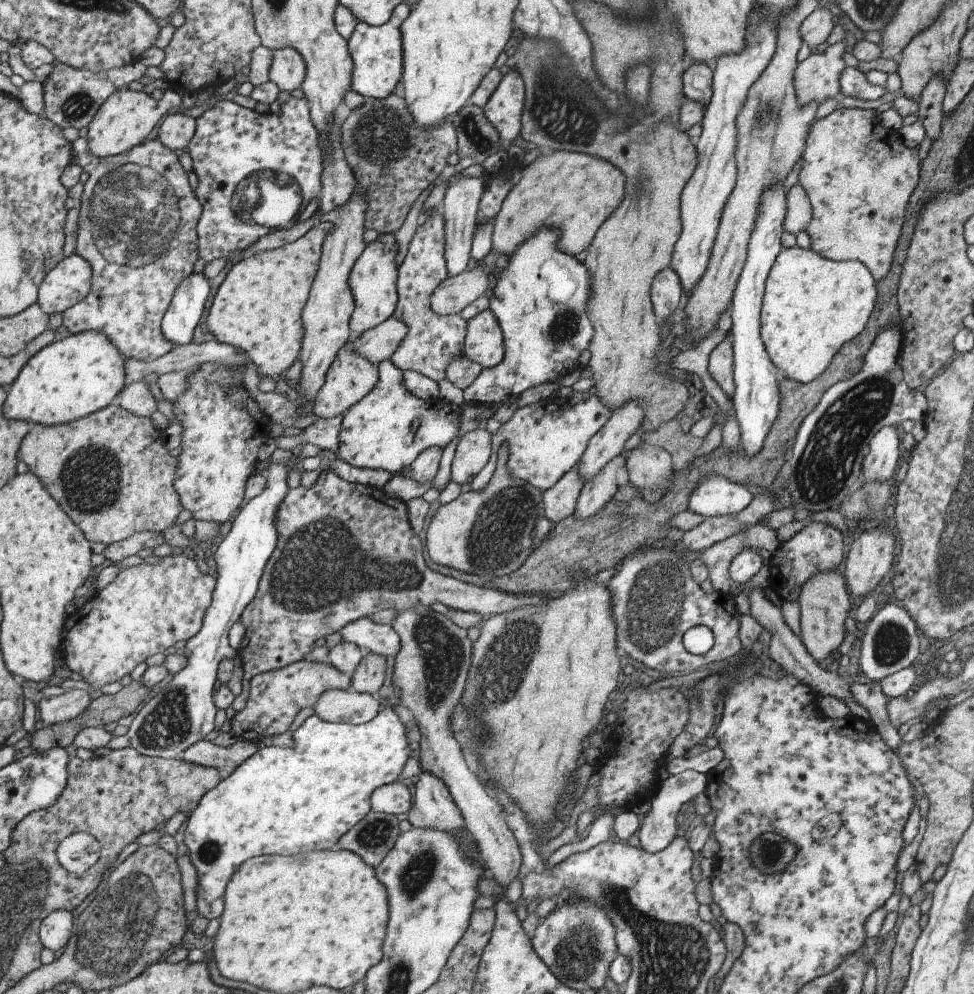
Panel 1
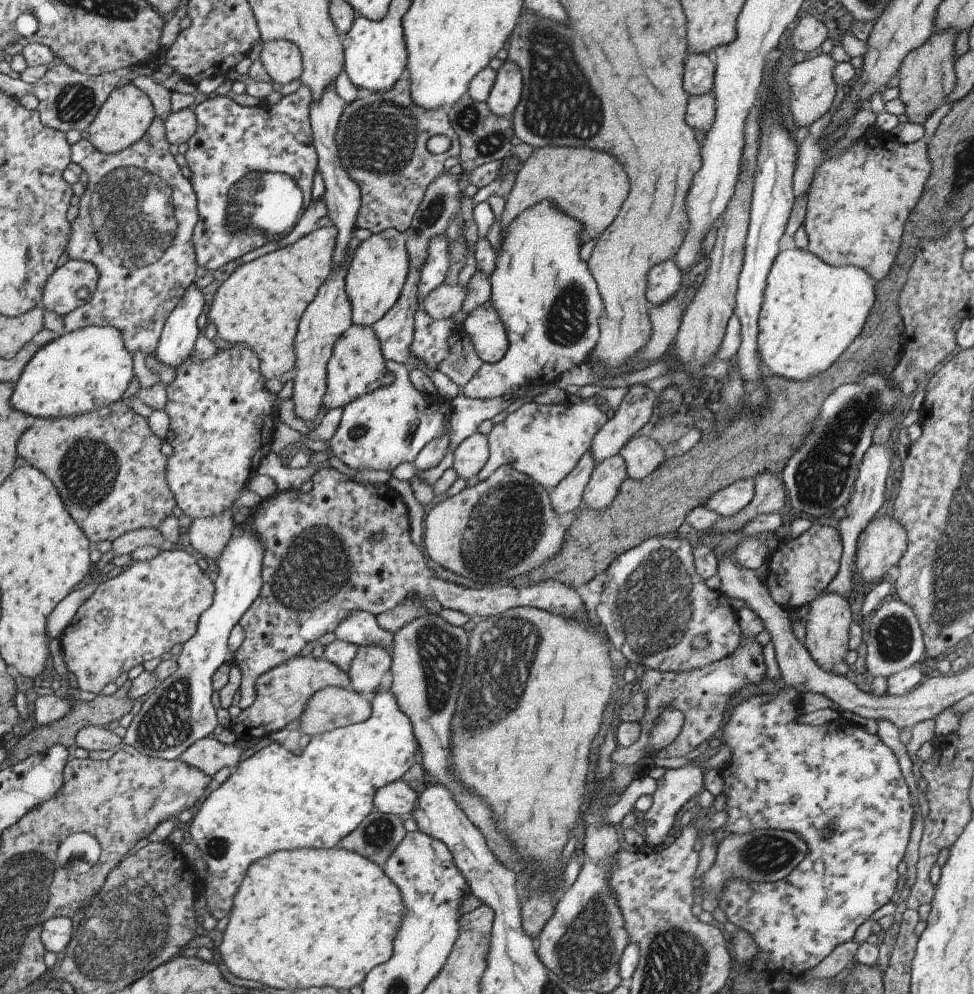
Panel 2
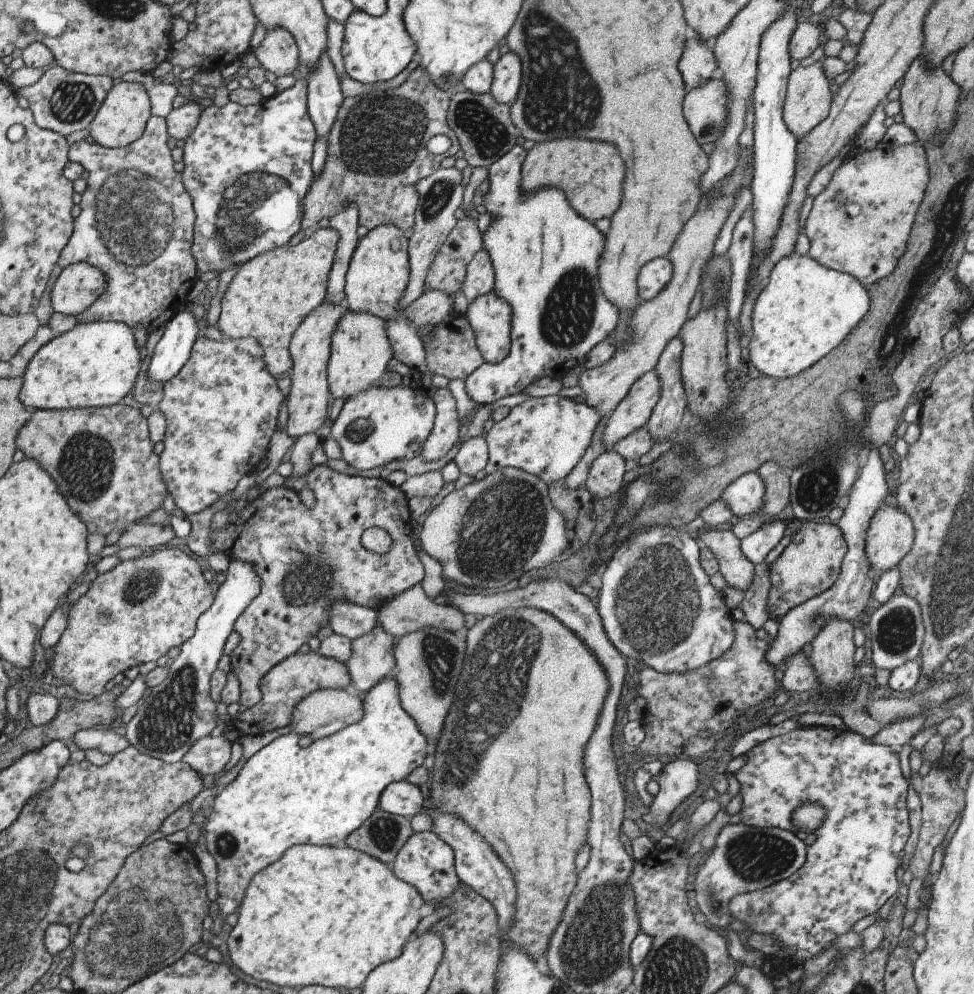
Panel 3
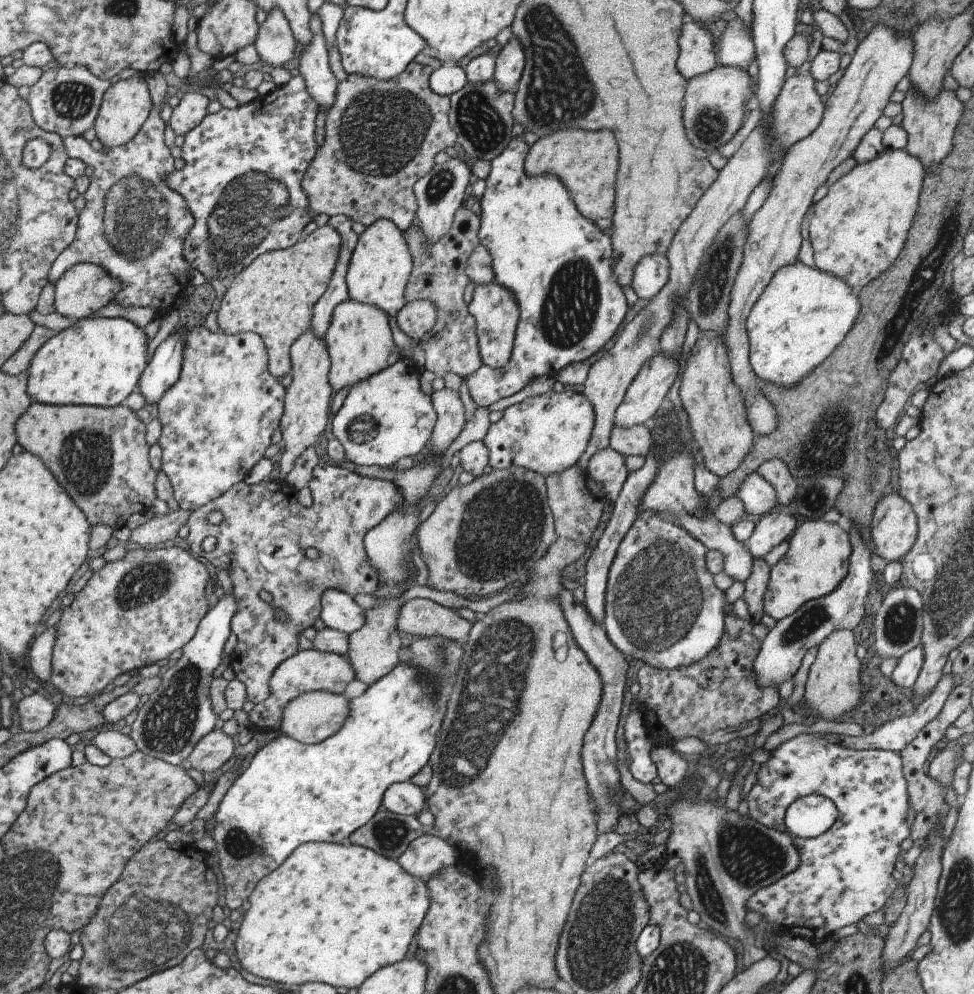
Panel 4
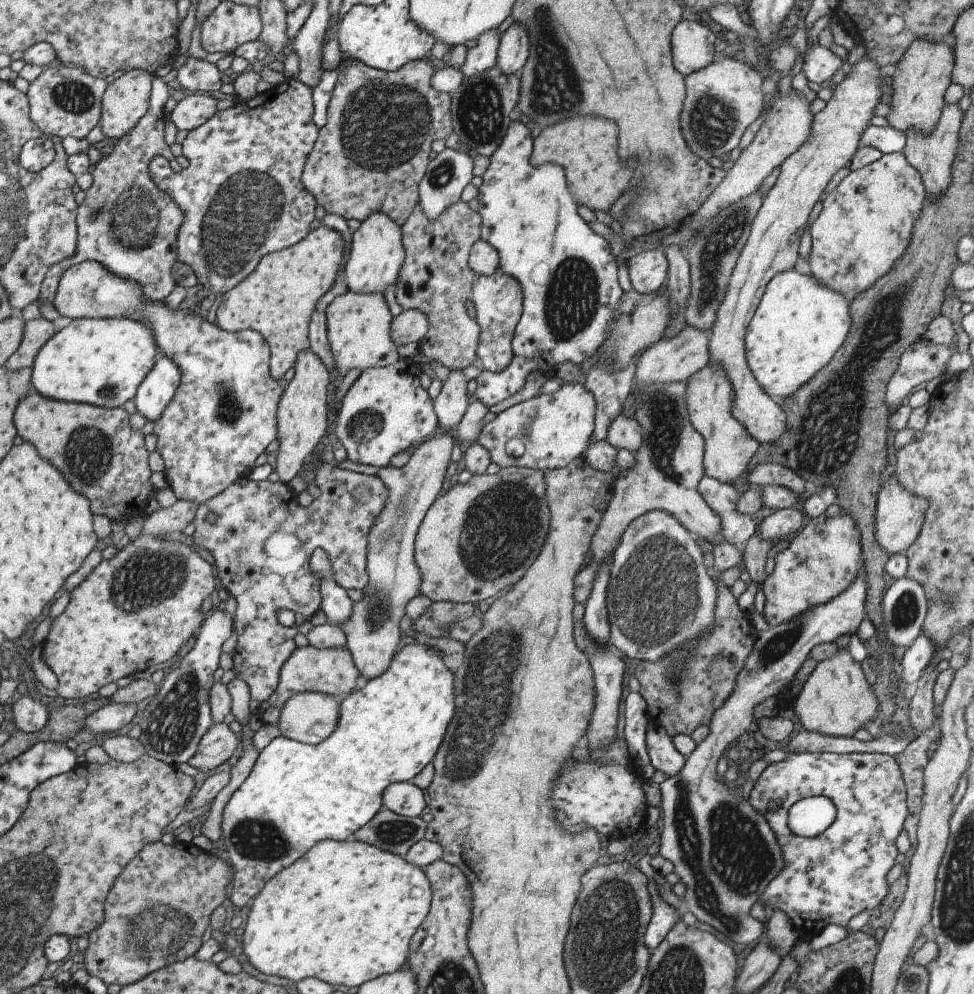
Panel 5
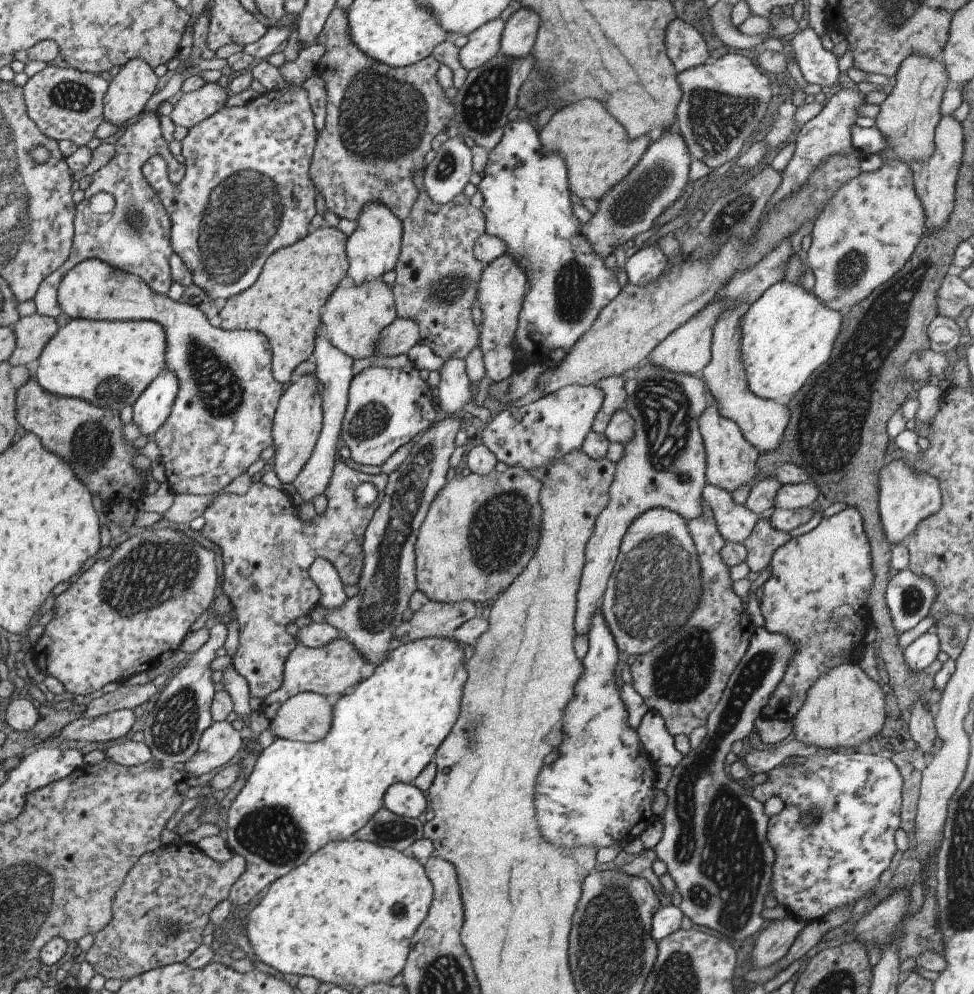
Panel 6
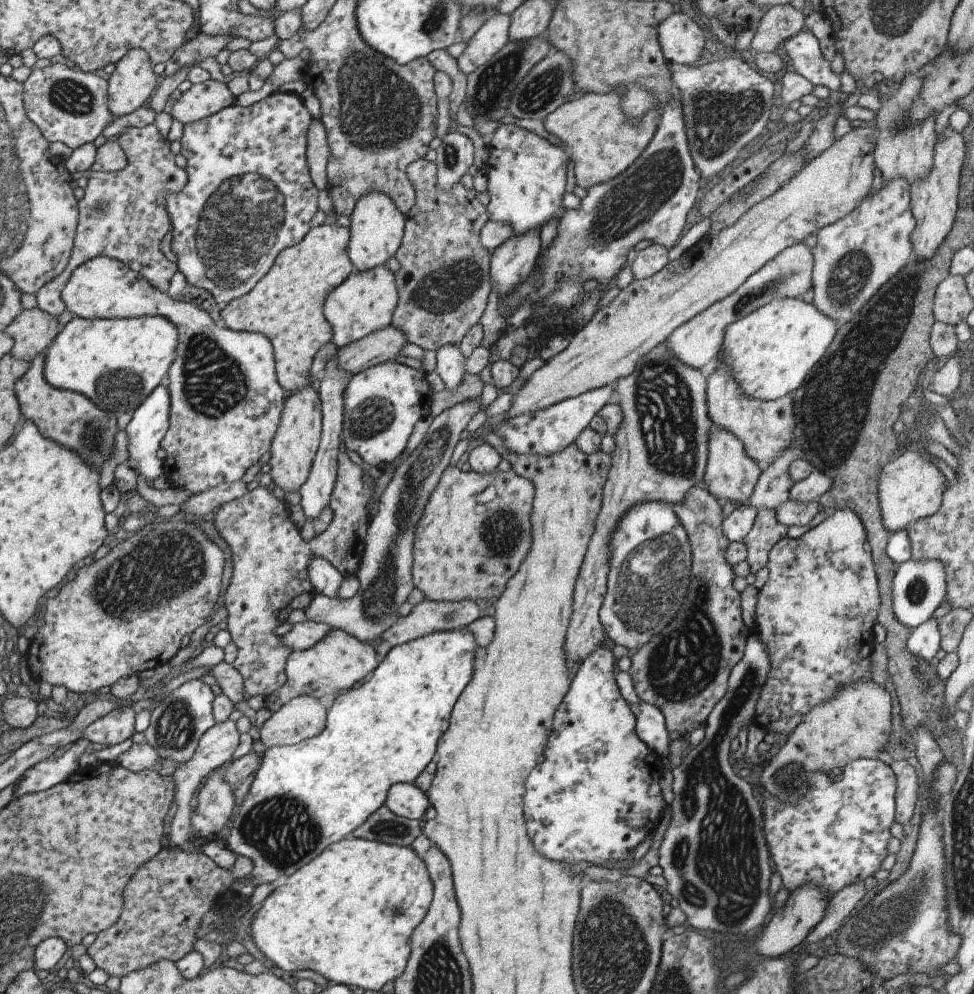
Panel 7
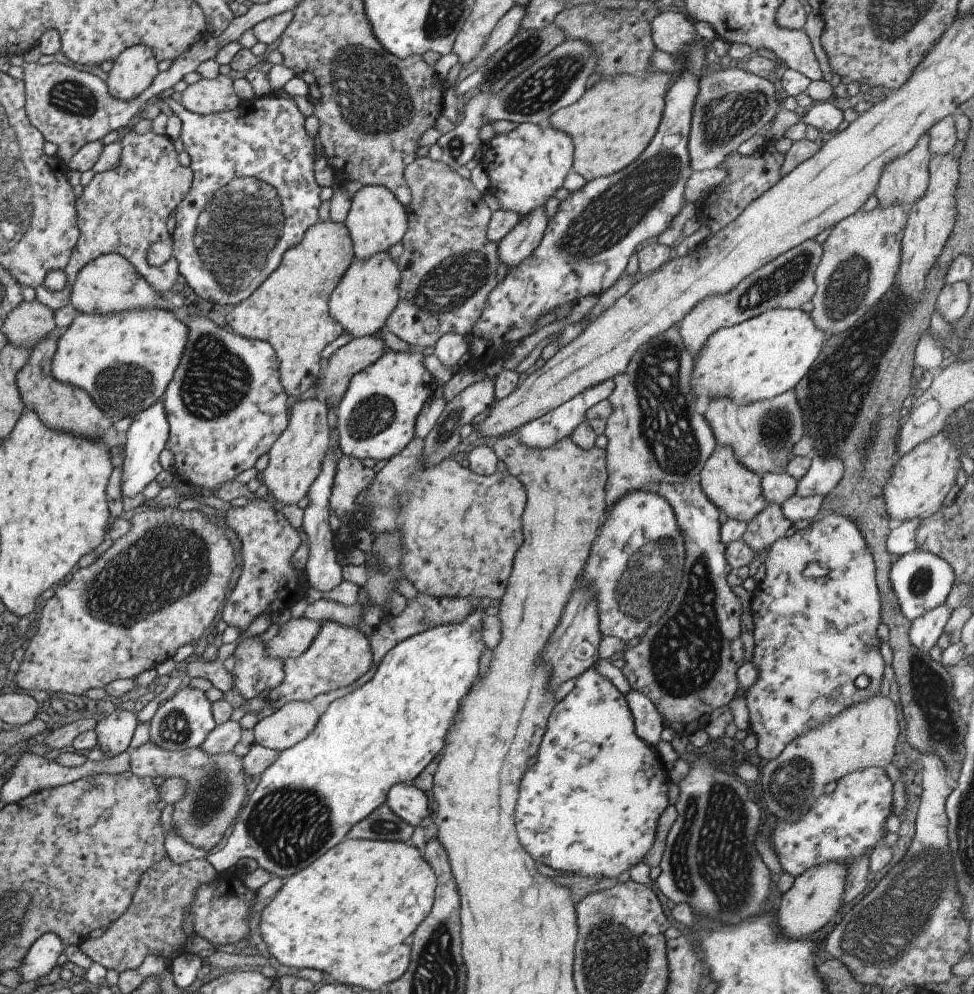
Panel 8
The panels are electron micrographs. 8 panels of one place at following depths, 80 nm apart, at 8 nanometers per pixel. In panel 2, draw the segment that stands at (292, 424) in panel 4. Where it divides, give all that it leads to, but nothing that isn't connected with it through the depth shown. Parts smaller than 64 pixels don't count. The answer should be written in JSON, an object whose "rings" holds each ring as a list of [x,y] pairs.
{"rings":[[[350,256],[341,267],[332,268],[332,272],[318,288],[315,298],[305,307],[298,320],[292,344],[295,362],[294,385],[290,399],[296,418],[303,424],[312,422],[322,414],[322,398],[326,393],[326,364],[331,356],[335,339],[338,339],[338,336],[352,323],[350,304],[344,291],[344,276],[349,261]]]}

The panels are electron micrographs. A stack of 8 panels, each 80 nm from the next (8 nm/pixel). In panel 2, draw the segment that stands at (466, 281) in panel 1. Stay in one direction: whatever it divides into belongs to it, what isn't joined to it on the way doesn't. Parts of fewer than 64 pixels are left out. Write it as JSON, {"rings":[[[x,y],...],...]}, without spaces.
{"rings":[[[441,284],[423,297],[422,311],[435,320],[449,319],[460,309],[465,293],[466,286]]]}

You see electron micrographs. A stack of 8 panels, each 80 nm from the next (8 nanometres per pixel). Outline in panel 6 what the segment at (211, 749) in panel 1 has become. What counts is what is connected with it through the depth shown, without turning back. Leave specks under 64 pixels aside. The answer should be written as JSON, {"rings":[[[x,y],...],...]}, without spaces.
{"rings":[[[212,722],[201,734],[195,754],[183,764],[188,782],[193,784],[195,778],[223,766],[241,749],[241,743],[241,736],[231,723]]]}

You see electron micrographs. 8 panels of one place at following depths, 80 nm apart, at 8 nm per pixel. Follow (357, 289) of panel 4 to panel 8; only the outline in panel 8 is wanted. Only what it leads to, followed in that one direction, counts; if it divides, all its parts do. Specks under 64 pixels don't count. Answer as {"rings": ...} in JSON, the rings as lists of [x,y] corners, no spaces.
{"rings":[[[365,185],[352,194],[343,225],[348,230],[355,258],[365,260],[375,253],[387,251],[391,245],[401,240],[408,225],[406,207],[388,188]]]}

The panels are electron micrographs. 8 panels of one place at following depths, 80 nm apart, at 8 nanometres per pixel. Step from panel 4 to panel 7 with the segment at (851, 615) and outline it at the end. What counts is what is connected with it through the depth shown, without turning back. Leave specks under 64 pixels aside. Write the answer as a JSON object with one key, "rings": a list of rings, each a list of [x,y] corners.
{"rings":[[[750,634],[743,656],[730,670],[725,694],[707,715],[703,724],[703,739],[684,752],[677,768],[671,768],[673,800],[669,808],[672,815],[658,848],[658,865],[665,879],[665,890],[677,900],[686,921],[693,928],[743,936],[747,932],[753,932],[765,920],[771,908],[767,900],[769,854],[761,832],[763,810],[753,798],[751,786],[739,775],[736,776],[727,762],[729,740],[736,738],[742,724],[753,723],[754,706],[769,667],[765,642],[760,641],[757,634]]]}

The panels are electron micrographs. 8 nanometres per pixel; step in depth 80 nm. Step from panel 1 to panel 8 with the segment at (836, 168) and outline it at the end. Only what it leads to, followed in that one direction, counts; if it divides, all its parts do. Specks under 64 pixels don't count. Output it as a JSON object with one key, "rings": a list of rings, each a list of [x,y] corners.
{"rings":[[[891,205],[885,209],[879,209],[876,206],[870,212],[856,212],[854,215],[840,220],[828,238],[822,242],[822,255],[814,272],[816,289],[810,300],[811,310],[808,314],[815,328],[824,332],[823,347],[832,336],[841,334],[841,332],[847,331],[849,327],[853,327],[892,288],[906,220],[907,213],[903,212],[903,209],[898,205]]]}

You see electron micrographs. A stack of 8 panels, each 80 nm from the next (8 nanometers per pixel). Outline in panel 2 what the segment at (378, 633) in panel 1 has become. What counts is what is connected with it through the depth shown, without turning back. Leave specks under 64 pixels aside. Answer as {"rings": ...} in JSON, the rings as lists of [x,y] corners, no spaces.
{"rings":[[[351,611],[341,619],[334,628],[337,639],[354,645],[379,645],[384,649],[391,648],[392,636],[377,623],[376,617],[367,611]]]}

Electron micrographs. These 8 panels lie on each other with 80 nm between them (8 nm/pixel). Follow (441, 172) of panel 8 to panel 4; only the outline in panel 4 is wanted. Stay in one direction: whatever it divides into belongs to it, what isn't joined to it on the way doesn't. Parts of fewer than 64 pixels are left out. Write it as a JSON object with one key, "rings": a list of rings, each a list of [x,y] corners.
{"rings":[[[464,204],[455,209],[448,229],[432,243],[426,241],[426,236],[419,227],[407,228],[402,232],[412,260],[411,272],[402,299],[405,303],[428,300],[434,304],[435,322],[418,343],[425,353],[423,368],[433,372],[436,377],[446,372],[452,372],[460,377],[467,374],[469,376],[479,366],[483,366],[478,355],[476,322],[468,311],[468,304],[463,301],[463,294],[471,286],[465,269],[469,254],[480,243],[479,227],[480,217]]]}

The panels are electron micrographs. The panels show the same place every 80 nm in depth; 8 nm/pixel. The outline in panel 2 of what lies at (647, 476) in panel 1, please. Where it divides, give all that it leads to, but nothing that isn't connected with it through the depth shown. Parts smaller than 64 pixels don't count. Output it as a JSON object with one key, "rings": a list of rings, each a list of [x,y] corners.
{"rings":[[[649,435],[629,438],[618,455],[625,461],[626,476],[635,480],[642,479],[665,462],[661,446]]]}

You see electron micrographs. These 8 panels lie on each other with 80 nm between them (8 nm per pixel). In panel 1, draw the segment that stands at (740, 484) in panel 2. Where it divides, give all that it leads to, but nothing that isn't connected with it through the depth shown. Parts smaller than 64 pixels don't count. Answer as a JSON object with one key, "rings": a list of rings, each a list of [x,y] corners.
{"rings":[[[710,475],[701,481],[688,497],[688,508],[705,517],[739,512],[752,499],[745,485],[729,482],[721,475]]]}

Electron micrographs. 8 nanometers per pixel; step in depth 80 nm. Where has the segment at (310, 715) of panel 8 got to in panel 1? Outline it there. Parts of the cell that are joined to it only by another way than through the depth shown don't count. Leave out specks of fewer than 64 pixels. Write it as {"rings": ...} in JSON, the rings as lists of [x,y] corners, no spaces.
{"rings":[[[329,689],[318,696],[311,709],[323,722],[360,725],[369,722],[380,706],[376,696],[348,689]]]}

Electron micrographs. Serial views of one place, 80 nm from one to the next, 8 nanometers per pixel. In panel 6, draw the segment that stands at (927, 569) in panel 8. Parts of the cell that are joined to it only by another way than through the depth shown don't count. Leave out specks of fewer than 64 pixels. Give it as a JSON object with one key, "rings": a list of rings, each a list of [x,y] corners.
{"rings":[[[907,568],[887,582],[884,600],[897,636],[928,616],[935,596],[935,584],[929,578],[915,576]]]}

